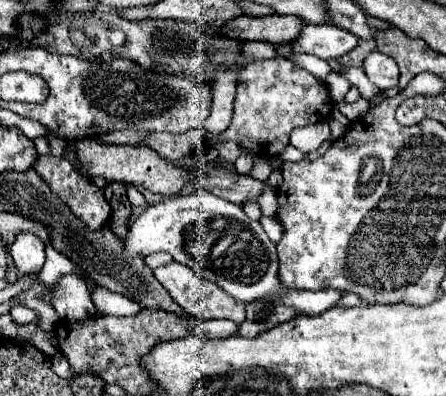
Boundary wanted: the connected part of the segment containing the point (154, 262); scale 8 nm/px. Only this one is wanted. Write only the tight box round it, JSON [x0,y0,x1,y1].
[145,252,173,268]

